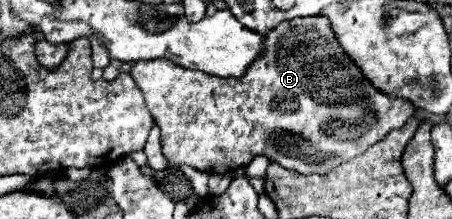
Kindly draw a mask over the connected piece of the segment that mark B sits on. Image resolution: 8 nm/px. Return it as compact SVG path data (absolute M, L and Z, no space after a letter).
M322 16L294 18L292 22L282 22L282 26L276 26L272 30L272 34L266 34L266 54L262 58L258 58L258 62L254 62L254 66L250 66L250 70L242 78L214 78L212 74L202 74L198 70L186 70L186 68L174 66L174 62L166 62L166 60L136 62L130 76L134 78L136 86L142 90L148 110L162 130L162 152L168 158L170 166L174 168L174 166L180 166L180 164L188 164L188 166L192 166L196 170L202 170L202 172L208 172L208 174L228 174L236 168L244 168L258 154L270 158L272 162L288 166L290 170L296 170L300 174L326 174L326 172L334 170L338 164L342 164L346 160L352 160L352 158L360 156L362 152L366 152L372 144L382 140L390 130L402 128L406 124L406 120L414 114L414 106L412 106L410 100L390 98L390 96L378 92L362 76L358 66L354 66L354 62L350 62L350 58L346 58L346 52L342 50L342 46L338 46L338 40L334 38L334 34L330 30L330 24Z

